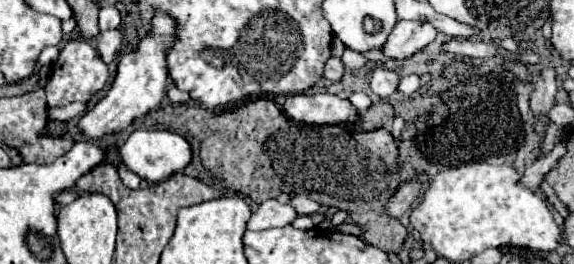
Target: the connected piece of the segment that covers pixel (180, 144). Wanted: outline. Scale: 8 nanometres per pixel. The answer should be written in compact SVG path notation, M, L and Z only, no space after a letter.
M137 130L129 136L129 140L121 146L119 152L121 152L123 164L147 182L161 182L169 178L171 174L189 166L193 158L189 142L181 134L175 134L169 130Z

